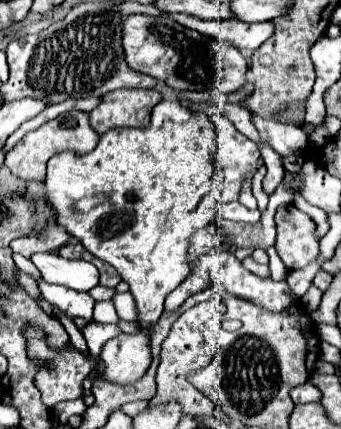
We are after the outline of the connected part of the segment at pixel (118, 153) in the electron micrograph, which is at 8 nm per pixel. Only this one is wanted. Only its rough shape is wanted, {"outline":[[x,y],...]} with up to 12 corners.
{"outline":[[161,101],[47,163],[55,221],[113,265],[139,327],[107,381],[151,363],[145,327],[219,217],[215,131]]}

